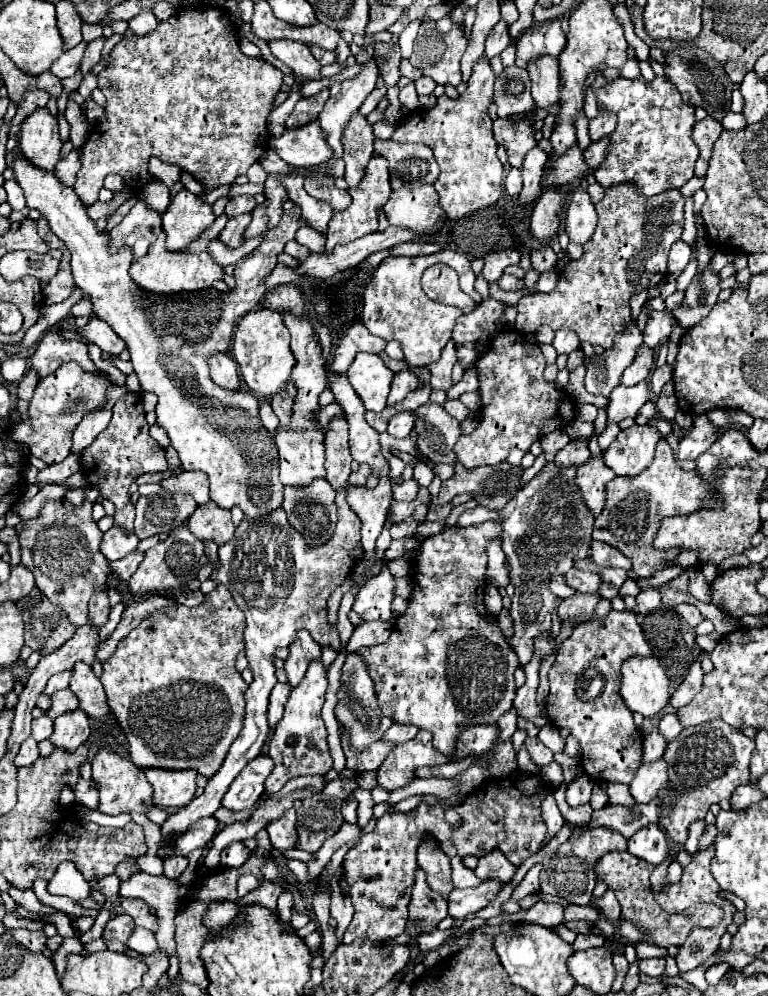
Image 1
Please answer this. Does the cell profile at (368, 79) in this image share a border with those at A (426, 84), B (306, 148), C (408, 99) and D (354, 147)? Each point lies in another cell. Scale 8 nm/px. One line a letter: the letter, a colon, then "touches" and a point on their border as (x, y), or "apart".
A: apart
B: touches (324, 137)
C: apart
D: touches (342, 134)

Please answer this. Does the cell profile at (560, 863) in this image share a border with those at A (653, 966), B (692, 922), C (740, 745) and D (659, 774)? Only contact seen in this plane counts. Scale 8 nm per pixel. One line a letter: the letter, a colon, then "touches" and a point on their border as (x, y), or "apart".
A: apart
B: touches (602, 857)
C: touches (611, 829)
D: apart

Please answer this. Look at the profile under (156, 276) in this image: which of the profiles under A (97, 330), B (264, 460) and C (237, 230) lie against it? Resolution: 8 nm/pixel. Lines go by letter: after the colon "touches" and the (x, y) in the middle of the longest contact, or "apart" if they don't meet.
A: apart
B: touches (162, 293)
C: touches (224, 227)

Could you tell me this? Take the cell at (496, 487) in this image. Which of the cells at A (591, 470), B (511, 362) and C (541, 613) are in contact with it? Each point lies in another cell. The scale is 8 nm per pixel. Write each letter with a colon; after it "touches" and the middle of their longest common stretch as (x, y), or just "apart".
A: apart
B: touches (479, 465)
C: touches (504, 505)

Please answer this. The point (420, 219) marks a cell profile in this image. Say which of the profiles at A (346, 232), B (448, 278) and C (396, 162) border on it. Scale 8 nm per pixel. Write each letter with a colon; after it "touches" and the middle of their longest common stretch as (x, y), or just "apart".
A: touches (388, 199)
B: apart
C: touches (413, 186)

